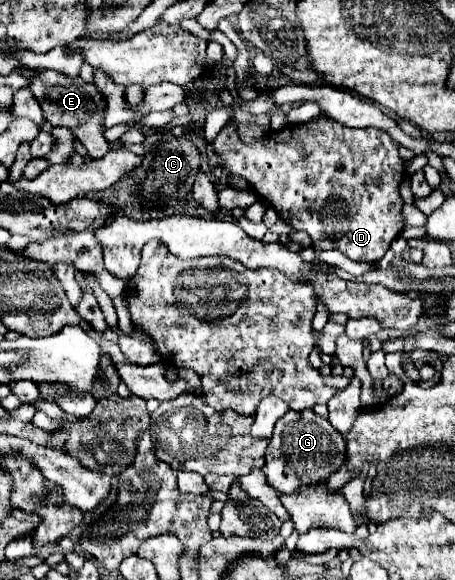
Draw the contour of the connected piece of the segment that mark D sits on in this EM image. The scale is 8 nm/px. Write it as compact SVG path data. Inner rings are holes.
M327 118L317 120L315 124L315 146L307 142L307 134L299 134L299 126L307 126L307 122L289 124L279 132L267 132L263 140L251 146L243 146L235 124L227 124L213 140L213 146L225 170L245 178L251 188L277 210L281 220L289 222L295 230L305 230L311 236L315 250L321 252L335 248L355 262L379 262L403 230L401 204L404 202L399 186L405 176L405 167L399 156L399 146L387 132L377 128L347 128L333 120L329 124Z

